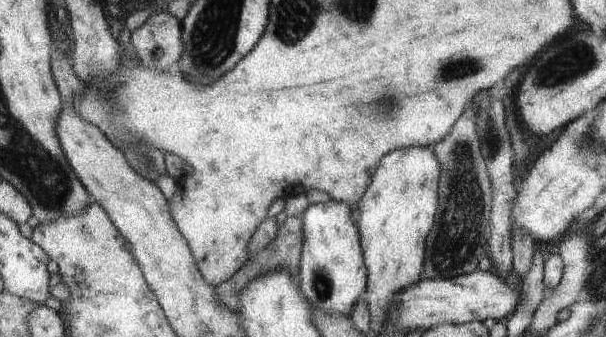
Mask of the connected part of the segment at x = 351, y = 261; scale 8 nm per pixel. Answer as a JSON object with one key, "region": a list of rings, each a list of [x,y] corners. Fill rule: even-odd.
{"region":[[[330,200],[315,203],[303,213],[304,247],[300,273],[303,293],[325,313],[351,315],[368,288],[368,269],[364,259],[359,227],[351,219],[350,205]]]}

